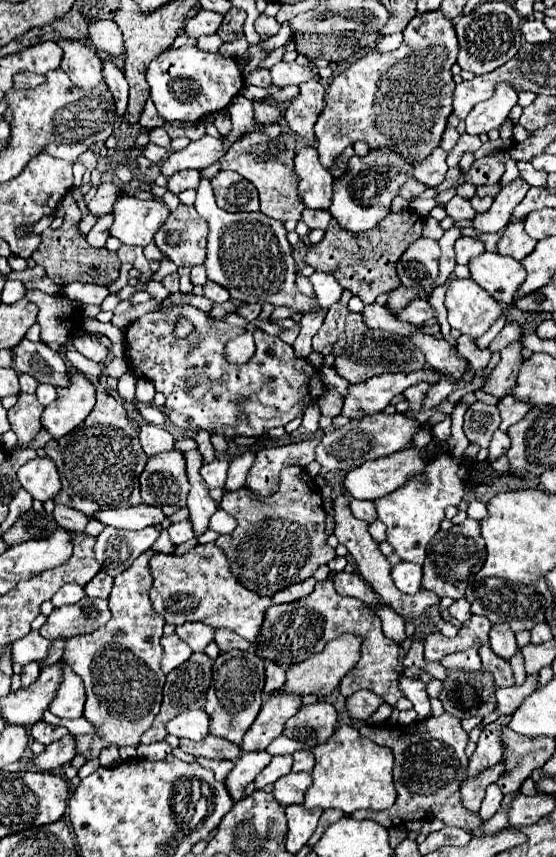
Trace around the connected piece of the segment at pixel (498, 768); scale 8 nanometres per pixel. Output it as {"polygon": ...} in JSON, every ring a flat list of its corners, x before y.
{"polygon":[[498,762,496,766,488,768,486,772,480,772,476,778,468,780,466,784,462,784,460,792,462,792,462,804,464,804,464,808,468,808,470,812,478,812,486,788,492,782,496,782,500,772,504,772,504,762]]}

